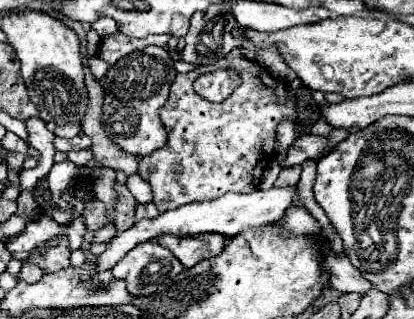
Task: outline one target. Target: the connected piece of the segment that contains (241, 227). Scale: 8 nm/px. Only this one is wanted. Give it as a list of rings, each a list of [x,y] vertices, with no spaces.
[[[298,185],[294,187],[272,187],[268,191],[252,191],[248,195],[236,195],[236,193],[226,193],[214,201],[204,201],[204,203],[188,203],[182,205],[180,209],[172,209],[166,213],[160,213],[156,219],[142,219],[136,221],[134,227],[118,233],[108,245],[106,251],[96,259],[94,267],[96,271],[108,271],[112,269],[130,249],[134,249],[136,245],[150,241],[158,235],[180,235],[180,237],[194,237],[200,233],[220,233],[224,237],[236,237],[238,233],[252,229],[252,227],[260,227],[260,225],[268,225],[278,221],[280,215],[284,215],[284,209],[288,205],[292,205],[296,201],[296,191]]]

